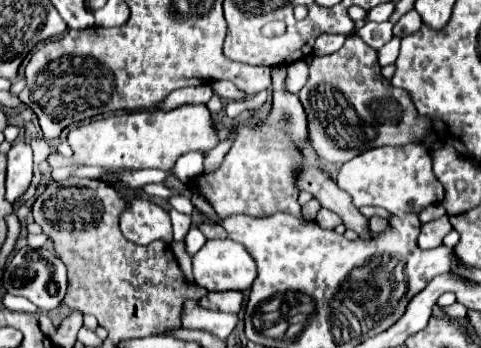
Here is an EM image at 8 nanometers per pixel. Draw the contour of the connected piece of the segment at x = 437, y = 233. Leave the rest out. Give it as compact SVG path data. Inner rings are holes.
M449 214L429 222L429 224L421 224L421 234L419 234L419 248L421 250L431 250L441 246L445 234L449 234L453 230L451 222L449 222Z

